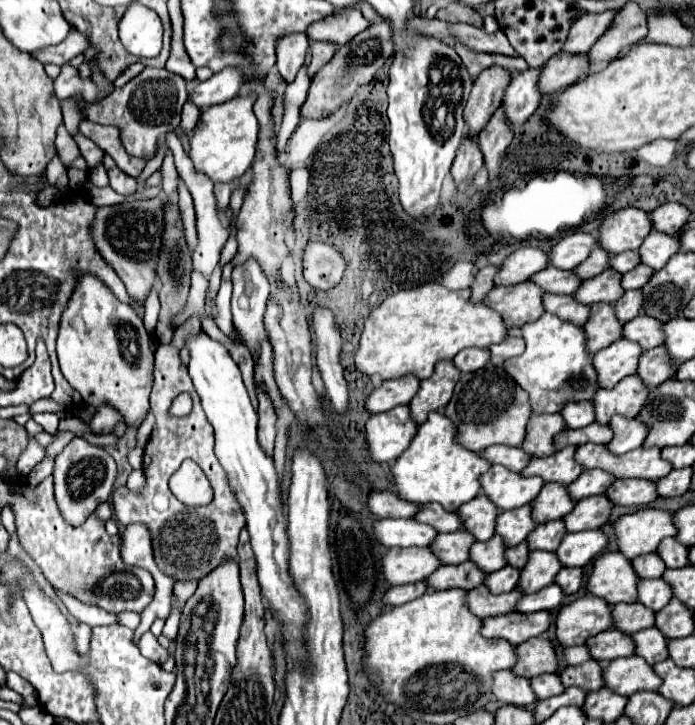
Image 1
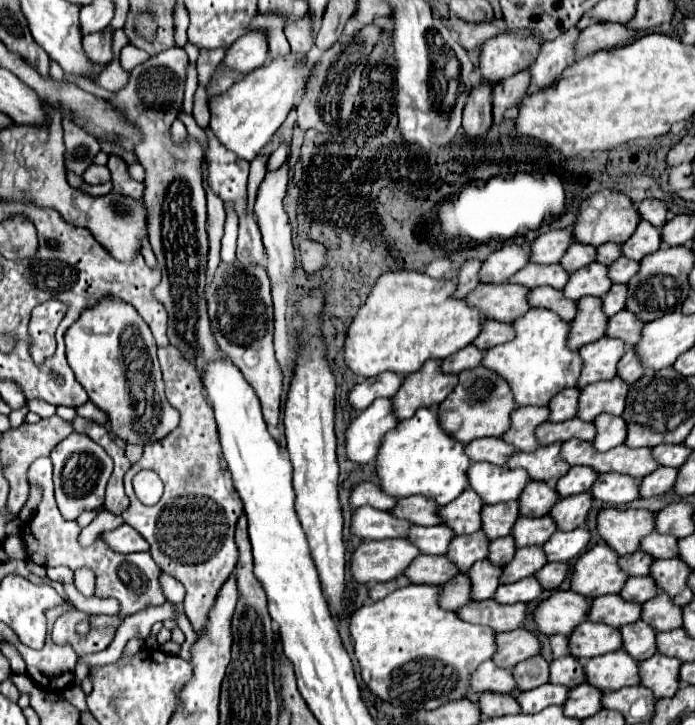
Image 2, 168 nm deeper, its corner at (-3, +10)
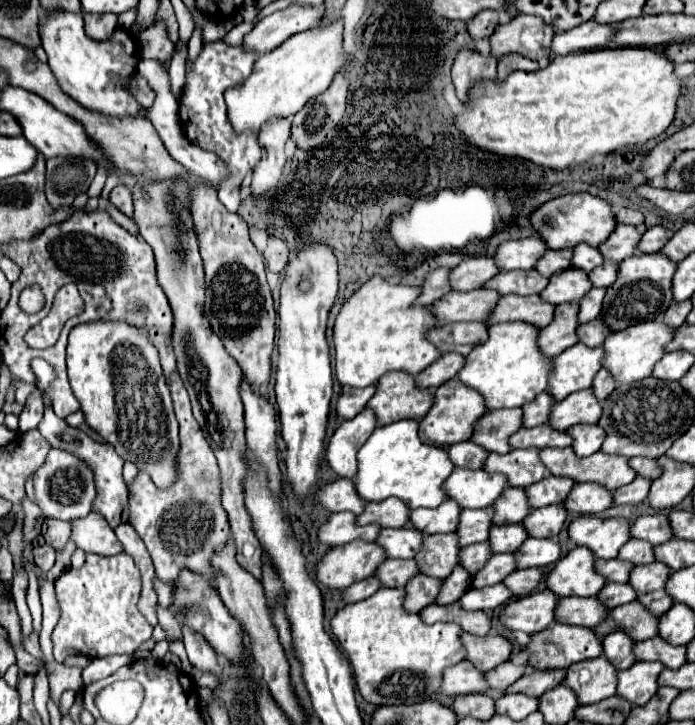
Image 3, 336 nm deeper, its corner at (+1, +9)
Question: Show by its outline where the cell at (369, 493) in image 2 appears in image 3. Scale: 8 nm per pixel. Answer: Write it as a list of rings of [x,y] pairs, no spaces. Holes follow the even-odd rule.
[[[340,478],[340,480],[320,488],[316,494],[316,502],[322,504],[324,508],[328,508],[330,512],[350,510],[356,516],[362,514],[362,510],[366,506],[364,498],[360,498],[360,494],[356,494],[354,482],[346,480],[346,478]]]

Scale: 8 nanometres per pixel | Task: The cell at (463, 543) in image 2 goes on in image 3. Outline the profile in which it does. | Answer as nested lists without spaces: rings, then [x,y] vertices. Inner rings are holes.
[[[434,534],[424,538],[424,546],[416,556],[422,574],[448,578],[454,566],[460,564],[460,544],[458,534]]]

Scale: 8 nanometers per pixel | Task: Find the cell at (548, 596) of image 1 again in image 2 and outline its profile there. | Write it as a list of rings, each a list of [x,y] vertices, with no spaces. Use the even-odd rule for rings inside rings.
[[[526,577],[510,585],[500,585],[494,593],[494,601],[498,603],[530,603],[536,601],[542,595],[542,585],[536,581],[536,577]]]

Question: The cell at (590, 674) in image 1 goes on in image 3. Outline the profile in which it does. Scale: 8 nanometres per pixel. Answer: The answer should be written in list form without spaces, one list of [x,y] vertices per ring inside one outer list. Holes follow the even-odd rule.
[[[532,670],[524,674],[518,682],[514,682],[506,692],[524,692],[528,696],[540,696],[558,684],[562,684],[566,678],[566,670]]]

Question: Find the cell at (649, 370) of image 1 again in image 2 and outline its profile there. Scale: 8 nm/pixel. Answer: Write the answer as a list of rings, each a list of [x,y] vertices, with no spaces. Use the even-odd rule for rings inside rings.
[[[628,349],[622,359],[618,361],[618,373],[616,373],[624,383],[632,385],[636,379],[640,379],[644,375],[644,369],[640,365],[640,361],[636,361],[636,353],[634,349]]]

